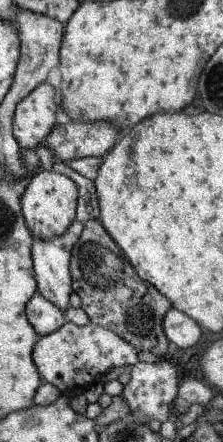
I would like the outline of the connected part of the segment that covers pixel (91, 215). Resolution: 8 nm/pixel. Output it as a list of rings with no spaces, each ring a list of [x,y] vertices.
[[[54,162],[54,172],[70,177],[79,190],[77,200],[77,218],[76,220],[83,223],[90,219],[99,219],[101,208],[97,197],[97,188],[95,182],[76,172],[68,163]]]

